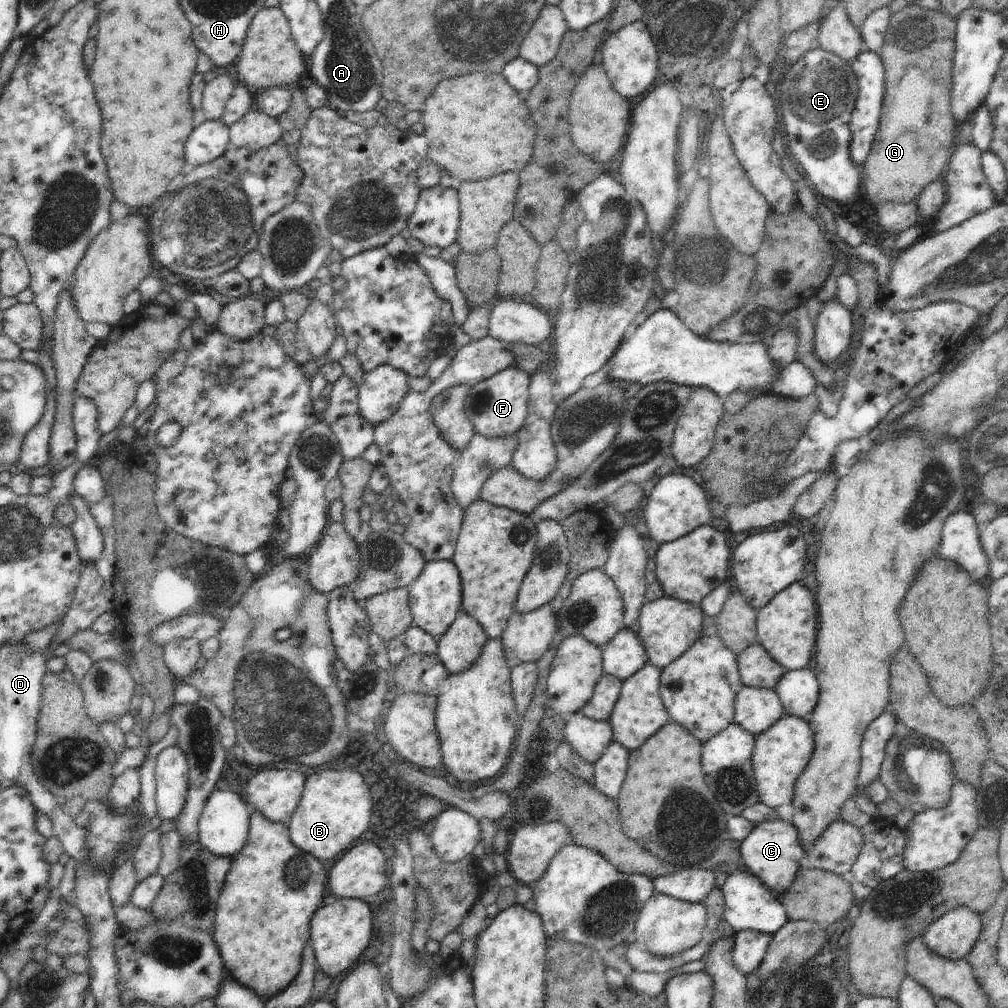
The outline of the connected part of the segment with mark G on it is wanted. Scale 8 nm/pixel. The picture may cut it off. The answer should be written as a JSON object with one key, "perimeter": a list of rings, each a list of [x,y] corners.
{"perimeter":[[[915,3],[902,8],[890,18],[880,53],[886,70],[886,96],[882,104],[880,130],[860,169],[866,196],[877,208],[892,202],[904,204],[915,201],[926,186],[937,180],[951,160],[958,131],[950,105],[955,31],[956,21],[948,14],[939,10],[924,9]]]}

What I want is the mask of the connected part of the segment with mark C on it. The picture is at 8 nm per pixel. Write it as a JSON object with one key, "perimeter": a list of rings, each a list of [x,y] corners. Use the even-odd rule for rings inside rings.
{"perimeter":[[[780,818],[756,825],[750,836],[742,840],[740,854],[744,867],[775,894],[786,892],[794,884],[794,878],[798,870],[805,865],[806,859],[797,829],[790,821],[784,822]]]}

